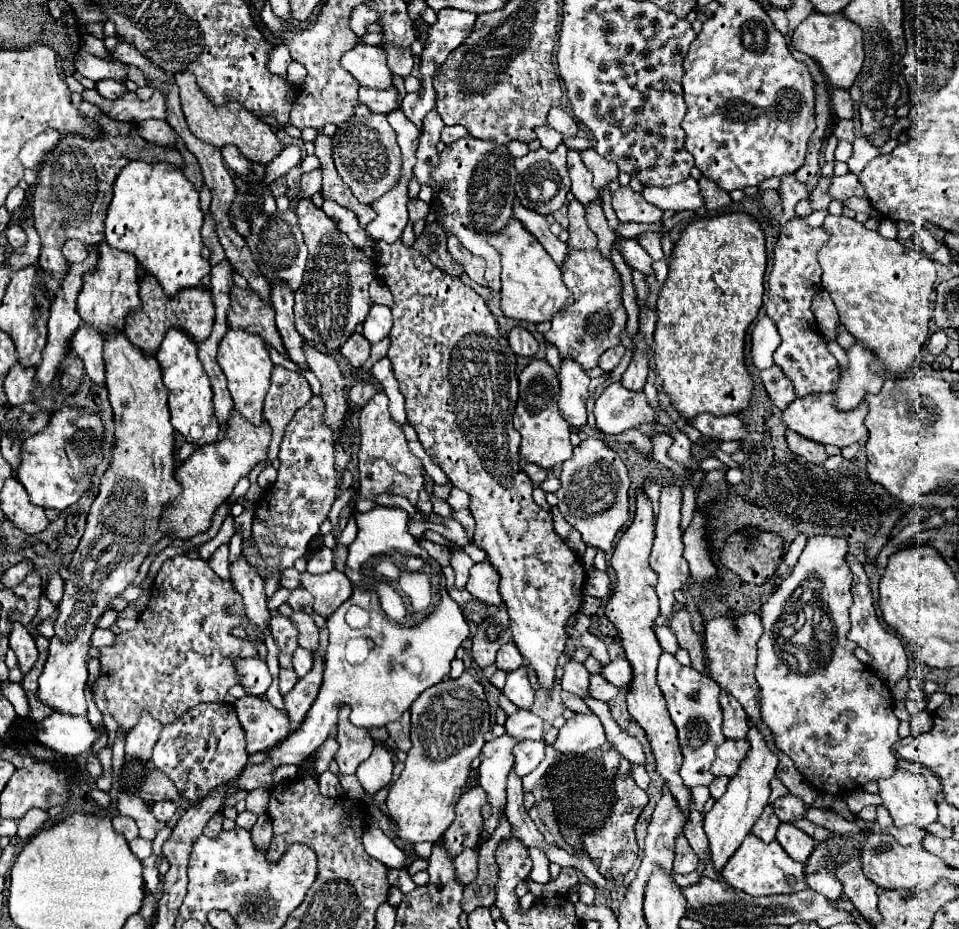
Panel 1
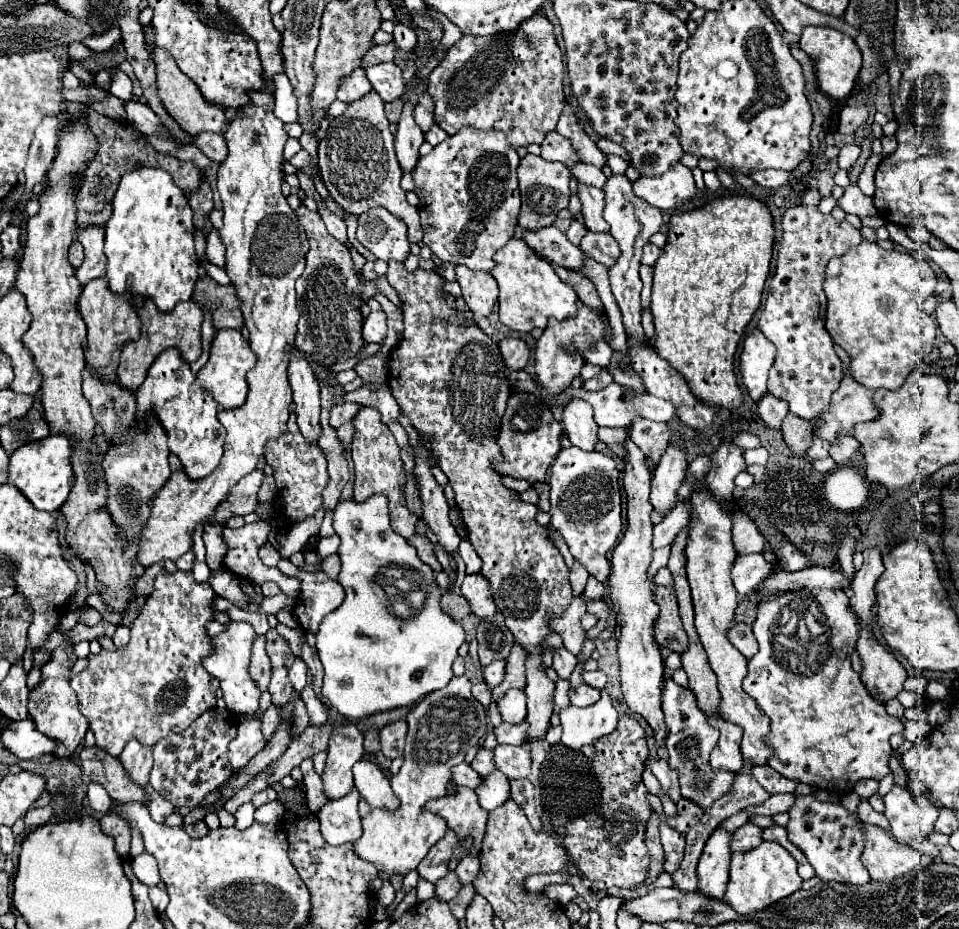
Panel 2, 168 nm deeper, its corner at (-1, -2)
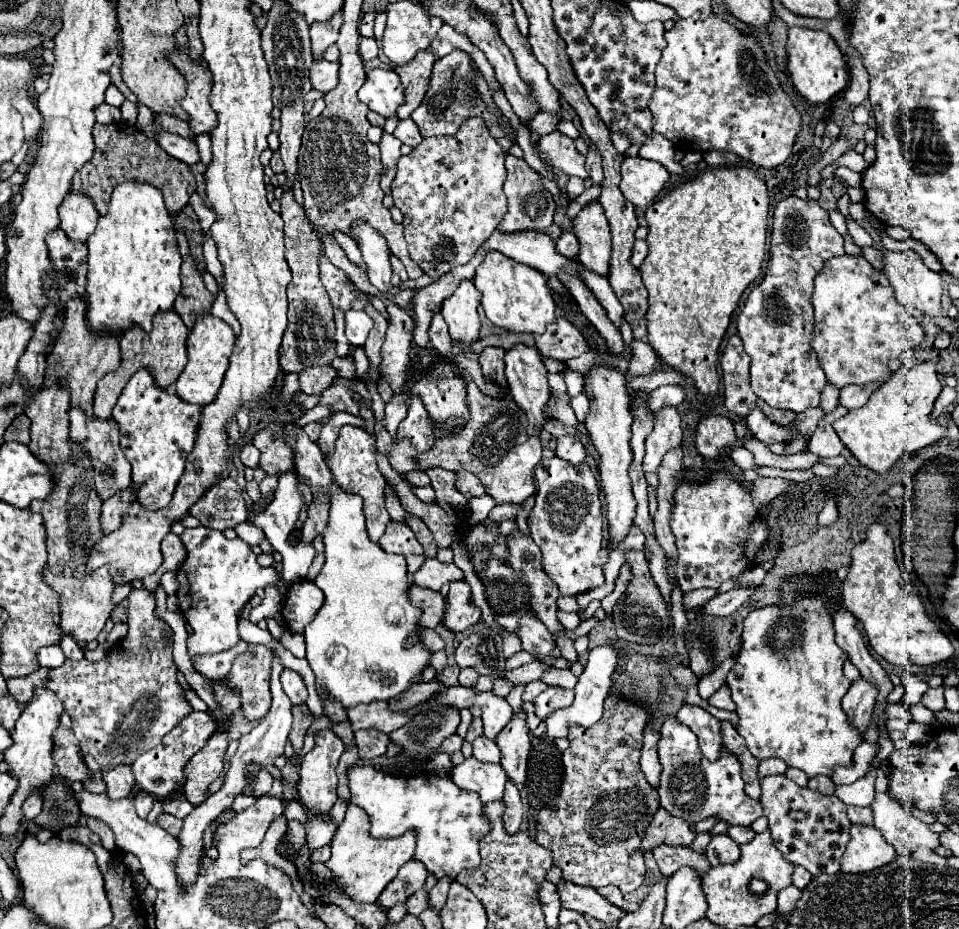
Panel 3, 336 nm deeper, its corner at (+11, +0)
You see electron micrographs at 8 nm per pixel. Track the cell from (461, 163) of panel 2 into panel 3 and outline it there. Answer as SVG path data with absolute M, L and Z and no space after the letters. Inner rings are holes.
M468 118L464 126L454 136L440 138L424 138L420 146L416 146L408 156L398 160L398 172L392 182L394 204L404 214L404 236L408 242L410 258L434 280L444 276L456 266L466 264L476 250L492 236L498 228L500 220L506 212L506 196L504 196L504 168L506 152L490 134L488 126L482 118Z

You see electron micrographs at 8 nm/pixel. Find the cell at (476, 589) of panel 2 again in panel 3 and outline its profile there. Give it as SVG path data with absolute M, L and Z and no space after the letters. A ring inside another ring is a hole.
M466 580L450 582L444 626L452 632L460 632L460 630L468 630L478 620L480 620L480 608L472 604L470 584Z

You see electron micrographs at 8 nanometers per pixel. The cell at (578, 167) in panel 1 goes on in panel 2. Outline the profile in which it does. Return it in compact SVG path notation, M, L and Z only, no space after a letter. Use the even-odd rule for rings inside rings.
M578 184L578 194L580 194L580 200L582 200L582 216L584 216L586 228L590 232L606 234L608 232L608 222L602 218L604 192L594 188L594 186Z

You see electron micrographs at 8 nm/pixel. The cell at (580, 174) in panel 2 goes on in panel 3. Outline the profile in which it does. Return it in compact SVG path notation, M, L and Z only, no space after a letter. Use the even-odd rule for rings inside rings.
M572 176L572 178L568 180L568 184L566 184L566 190L568 190L568 196L576 200L576 198L584 192L584 178Z

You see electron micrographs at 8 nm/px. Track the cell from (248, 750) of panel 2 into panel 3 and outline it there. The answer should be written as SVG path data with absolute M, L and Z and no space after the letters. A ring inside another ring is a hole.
M216 732L210 742L192 756L192 760L186 764L186 784L184 792L188 796L188 802L194 806L204 802L204 792L210 782L214 782L222 768L224 768L224 756L228 750L228 732Z

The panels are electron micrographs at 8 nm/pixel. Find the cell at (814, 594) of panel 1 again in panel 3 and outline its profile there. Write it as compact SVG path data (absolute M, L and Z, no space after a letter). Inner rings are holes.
M800 596L792 604L756 608L746 616L742 648L726 684L736 702L736 730L744 736L746 746L758 760L782 758L788 766L806 772L808 778L832 776L836 766L854 764L854 750L864 742L864 738L860 730L854 730L842 710L842 696L850 688L850 680L842 674L842 664L846 660L848 656L844 656L844 650L836 646L832 616L824 596Z

